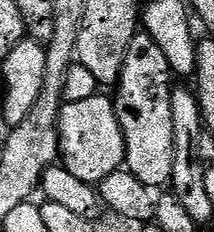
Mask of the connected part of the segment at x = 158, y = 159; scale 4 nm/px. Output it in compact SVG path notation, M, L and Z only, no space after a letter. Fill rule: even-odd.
M137 34L129 42L127 57L119 75L117 91L114 93L115 113L125 138L126 171L145 182L153 190L170 185L173 174L174 134L171 92L173 89L172 70L169 58L165 58L161 46L151 36Z

